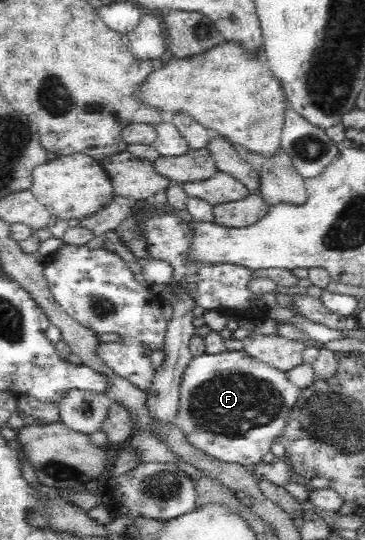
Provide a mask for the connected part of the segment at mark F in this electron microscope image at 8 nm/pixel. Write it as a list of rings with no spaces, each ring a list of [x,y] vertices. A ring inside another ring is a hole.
[[[245,350],[193,356],[182,375],[179,389],[176,425],[187,441],[207,455],[225,463],[240,463],[248,468],[261,462],[261,457],[271,449],[275,437],[280,437],[293,406],[302,390],[290,383],[287,374],[257,358],[247,356]]]

